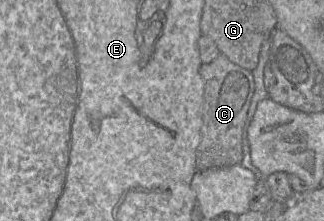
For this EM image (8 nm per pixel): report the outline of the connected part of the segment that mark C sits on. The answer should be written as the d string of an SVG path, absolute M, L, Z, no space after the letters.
M220 53L210 63L200 66L204 81L204 113L202 139L196 150L197 171L240 164L243 159L242 132L255 89L252 71Z

